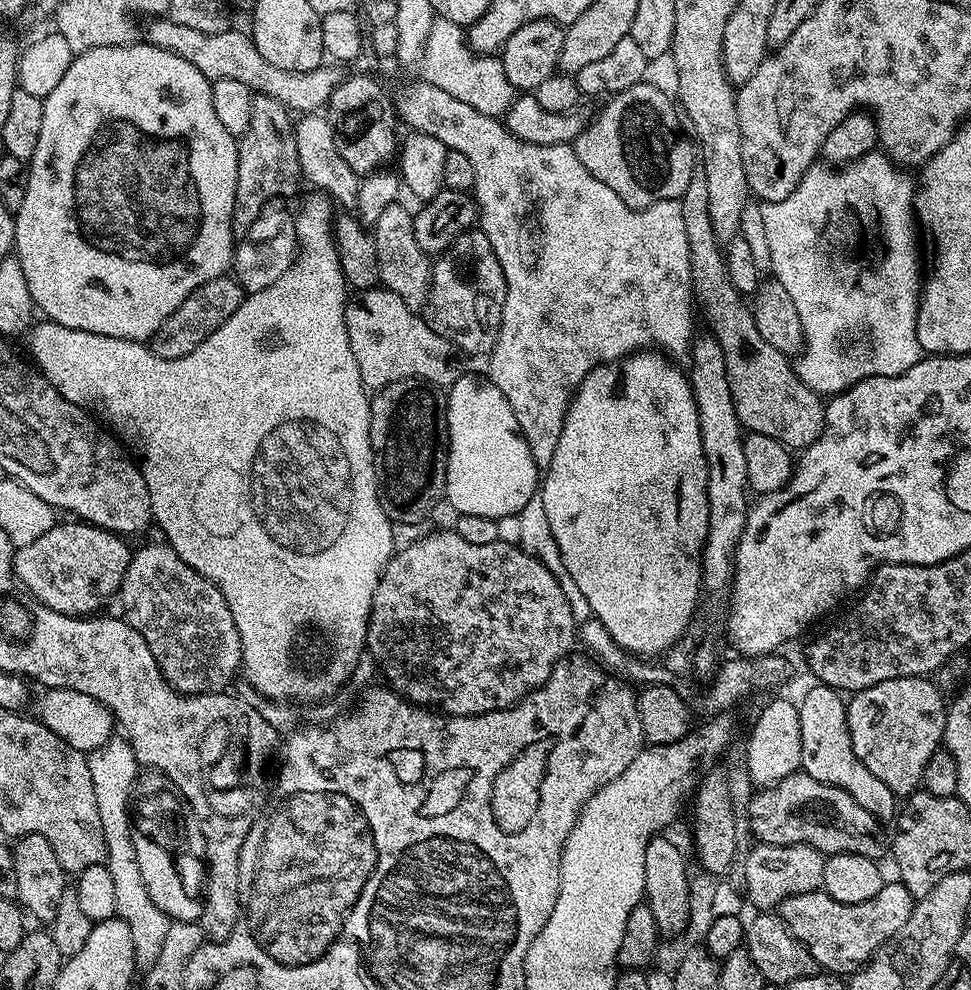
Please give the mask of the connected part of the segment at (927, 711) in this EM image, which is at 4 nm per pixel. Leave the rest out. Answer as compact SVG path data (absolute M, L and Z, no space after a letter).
M922 676L878 682L878 686L855 693L846 704L854 754L898 798L907 798L921 787L922 770L926 770L930 754L941 747L944 739L946 696L944 700L932 682Z

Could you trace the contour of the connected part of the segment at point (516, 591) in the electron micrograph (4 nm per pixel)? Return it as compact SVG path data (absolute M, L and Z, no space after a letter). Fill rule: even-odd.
M454 530L448 532L432 532L421 535L420 539L405 544L393 552L390 562L384 567L382 578L378 582L378 590L374 590L374 602L370 606L368 619L367 651L372 651L380 672L385 676L387 687L412 704L421 705L429 710L439 710L450 716L485 716L487 712L500 712L520 703L524 697L541 688L550 678L553 668L569 655L568 652L576 644L576 622L566 597L558 584L555 574L542 561L524 551L516 542L507 544L501 538L489 542L487 546L474 546L458 538Z

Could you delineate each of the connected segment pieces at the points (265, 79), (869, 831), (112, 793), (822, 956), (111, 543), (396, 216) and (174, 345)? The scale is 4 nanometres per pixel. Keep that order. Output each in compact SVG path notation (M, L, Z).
M152 18L147 21L147 43L158 46L162 50L170 50L178 54L178 58L186 58L194 70L198 70L207 80L234 78L234 82L242 82L242 86L252 89L253 93L263 94L282 102L296 114L316 114L327 105L332 91L340 83L342 76L332 66L321 66L314 70L295 72L294 70L278 70L278 66L270 66L262 54L258 54L258 46L254 46L251 35L247 31L229 30L222 34L202 34L202 30L194 30L182 26L167 18Z
M797 770L776 784L770 784L753 791L752 798L746 809L748 828L761 844L805 844L814 850L823 852L825 857L834 854L862 854L866 858L879 861L880 855L886 852L886 832L878 823L876 817L871 816L846 790L838 790L838 786L830 786L826 782L818 782L818 778L810 778L803 770Z
M113 738L87 753L87 757L90 778L94 782L94 802L98 802L98 818L102 818L102 838L106 842L108 855L106 863L114 881L116 916L124 920L126 926L130 926L137 969L147 970L154 966L154 962L158 962L162 942L166 939L166 930L170 930L173 921L165 912L158 910L158 906L154 906L154 901L146 890L146 882L142 882L142 870L138 870L136 847L132 841L134 829L128 821L132 788L134 792L138 784L136 755L127 739Z
M885 882L882 890L874 894L874 898L866 898L866 902L847 904L830 898L824 891L794 894L780 903L779 916L784 924L814 954L817 965L823 971L833 974L851 974L871 960L872 955L902 926L912 913L914 897L910 890L899 882Z
M57 522L53 528L46 530L46 534L42 534L42 538L16 548L12 558L12 571L16 573L16 579L21 585L50 610L84 618L89 614L99 613L103 609L100 607L111 596L113 599L119 593L120 584L132 561L133 549L128 548L129 541L117 533L108 532L105 528L98 528L87 522L72 523L76 524Z
M400 202L391 204L378 214L378 222L371 229L372 240L378 254L380 284L398 294L408 308L420 310L427 302L432 287L432 264L428 253L418 246L418 238L414 238L413 213L407 212L402 205Z
M231 274L219 276L198 286L198 290L194 290L190 298L186 298L186 302L182 302L182 306L178 306L178 310L174 310L174 314L170 314L170 318L166 318L166 322L162 322L160 329L153 334L150 341L153 354L167 360L190 354L190 350L206 342L206 338L210 338L210 334L214 334L214 330L218 330L218 326L222 326L222 322L226 322L226 318L230 318L234 310L238 310L245 295L244 288Z

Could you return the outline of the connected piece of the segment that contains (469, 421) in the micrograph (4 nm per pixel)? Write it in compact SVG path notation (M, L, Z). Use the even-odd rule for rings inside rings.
M457 375L456 381L446 392L448 406L448 469L444 495L446 504L456 514L482 514L491 520L500 520L504 516L515 517L530 498L538 492L538 469L534 458L530 458L530 446L522 438L518 418L506 402L506 394L494 386L487 375Z

